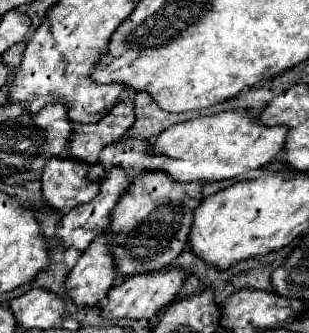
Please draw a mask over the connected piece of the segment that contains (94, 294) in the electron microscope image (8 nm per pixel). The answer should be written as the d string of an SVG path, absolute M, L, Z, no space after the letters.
M99 235L69 271L65 279L65 291L75 305L93 307L107 295L107 289L113 285L113 281L113 255L109 253L105 235Z

